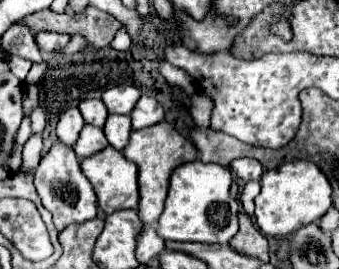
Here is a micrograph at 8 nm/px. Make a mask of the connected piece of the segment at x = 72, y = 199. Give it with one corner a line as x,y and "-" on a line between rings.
56,141
50,151
40,159
34,173
34,187
42,199
42,205
52,213
58,231
64,231
72,223
86,223
96,217
96,195
90,181
80,171
80,161
72,147

